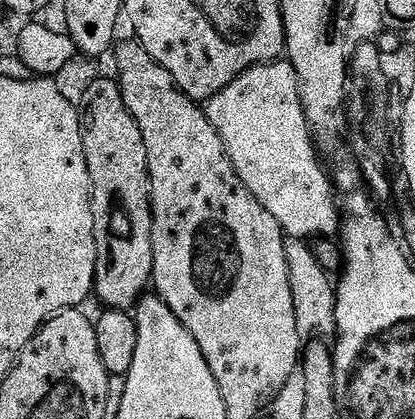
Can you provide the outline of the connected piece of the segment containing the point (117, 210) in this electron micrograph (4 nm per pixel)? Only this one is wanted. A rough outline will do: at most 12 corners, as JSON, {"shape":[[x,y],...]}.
{"shape":[[95,80],[79,112],[93,292],[129,311],[153,275],[143,131]]}

